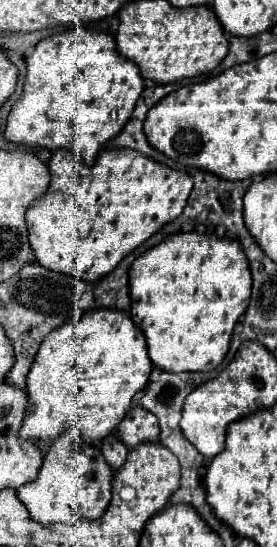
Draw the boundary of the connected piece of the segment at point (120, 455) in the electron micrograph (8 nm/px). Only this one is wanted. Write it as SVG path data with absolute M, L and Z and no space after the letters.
M108 435L104 441L102 441L102 455L106 459L106 463L110 465L112 471L118 471L124 461L126 461L126 455L128 455L128 449L122 441L118 441L116 435Z

